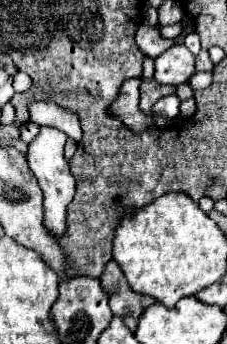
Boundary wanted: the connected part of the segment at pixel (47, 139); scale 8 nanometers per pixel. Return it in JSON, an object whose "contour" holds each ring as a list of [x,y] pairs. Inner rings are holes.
{"contour":[[[41,127],[41,133],[29,143],[29,153],[27,153],[27,161],[29,161],[29,169],[33,171],[33,175],[37,177],[43,195],[45,195],[45,227],[49,231],[51,237],[59,239],[67,233],[67,205],[69,201],[73,201],[75,191],[77,191],[77,183],[75,177],[69,171],[69,163],[63,157],[63,145],[67,141],[67,135],[55,127]]]}

